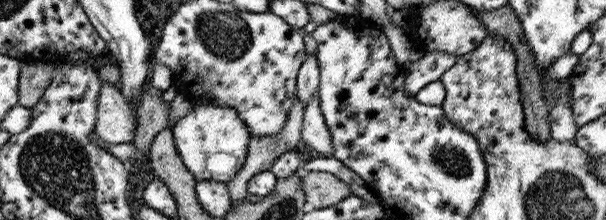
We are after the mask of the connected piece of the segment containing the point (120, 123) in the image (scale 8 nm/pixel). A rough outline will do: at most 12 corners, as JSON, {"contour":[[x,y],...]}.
{"contour":[[102,81],[96,136],[135,140],[138,118],[118,86]]}

